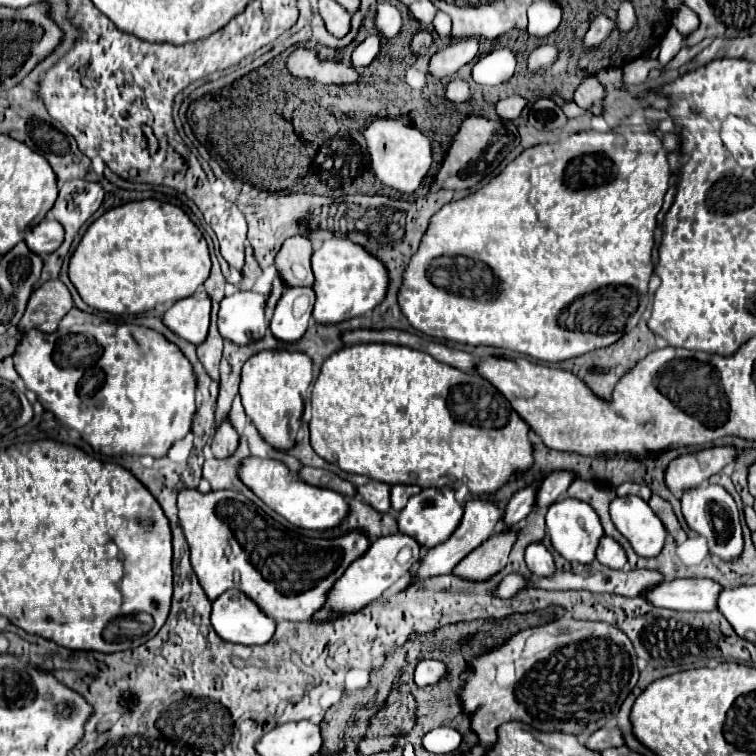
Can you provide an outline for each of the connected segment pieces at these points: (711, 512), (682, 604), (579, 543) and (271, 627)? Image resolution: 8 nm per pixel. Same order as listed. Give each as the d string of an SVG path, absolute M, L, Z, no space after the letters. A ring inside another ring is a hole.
M703 485L695 489L683 491L681 497L681 511L687 525L703 535L709 541L709 551L721 559L735 559L743 551L743 537L741 537L741 523L739 513L733 497L721 485Z
M673 579L643 597L675 611L715 611L721 591L723 587L711 579Z
M563 497L555 503L549 505L547 511L547 529L551 535L551 543L553 547L567 559L567 561L577 561L577 563L591 563L595 559L595 549L599 545L599 539L605 535L603 527L599 523L599 517L595 515L593 507L571 499L571 497Z
M229 589L213 601L211 625L221 639L239 645L263 645L275 633L275 621L239 589Z

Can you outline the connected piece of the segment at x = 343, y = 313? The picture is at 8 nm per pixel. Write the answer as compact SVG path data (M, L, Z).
M329 239L313 251L313 273L315 273L315 309L313 321L317 323L341 323L345 319L373 311L387 295L389 269L381 259L371 255L363 245L349 239Z

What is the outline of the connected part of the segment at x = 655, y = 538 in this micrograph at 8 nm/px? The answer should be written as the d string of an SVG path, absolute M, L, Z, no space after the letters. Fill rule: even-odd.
M637 495L615 497L609 503L613 525L629 539L635 553L641 557L655 557L665 543L665 527L651 511L651 507Z

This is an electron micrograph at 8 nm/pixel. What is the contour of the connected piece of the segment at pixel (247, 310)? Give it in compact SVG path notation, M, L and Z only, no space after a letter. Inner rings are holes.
M237 291L223 297L219 309L219 333L233 343L249 343L265 335L265 297L255 291Z

